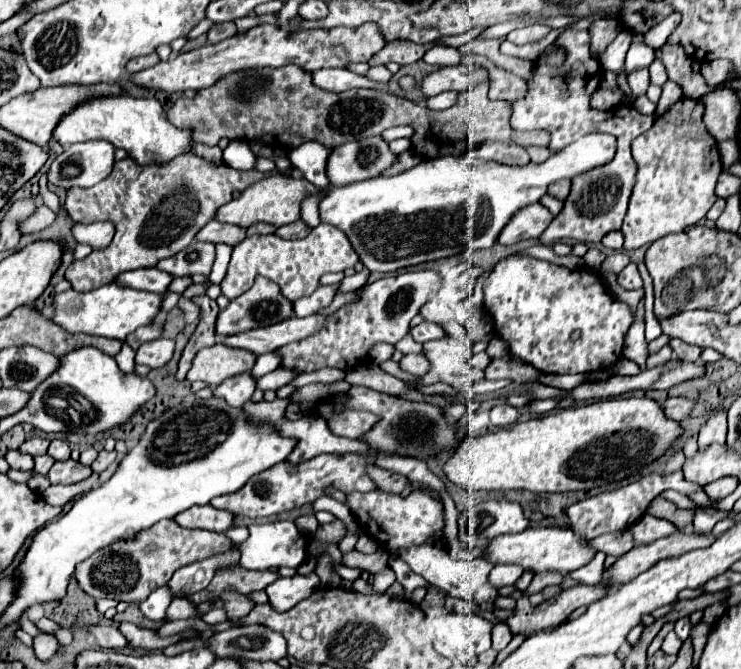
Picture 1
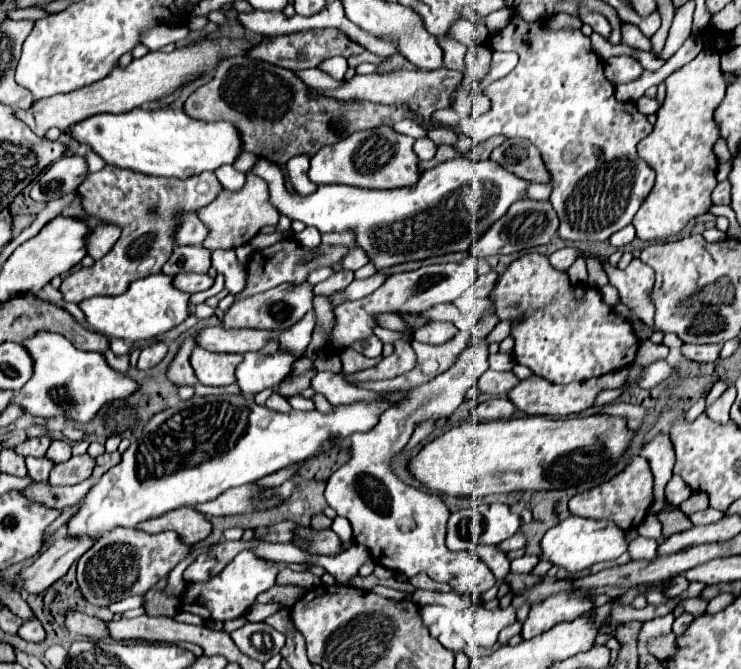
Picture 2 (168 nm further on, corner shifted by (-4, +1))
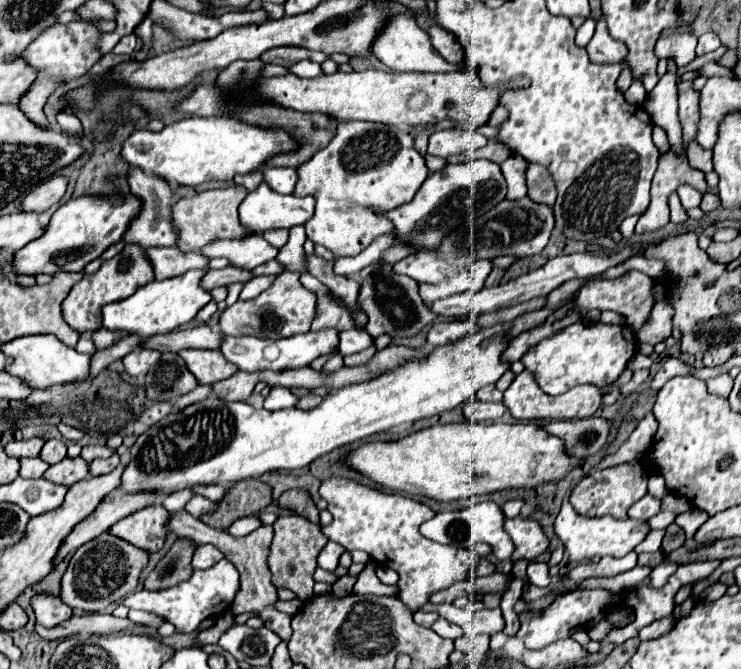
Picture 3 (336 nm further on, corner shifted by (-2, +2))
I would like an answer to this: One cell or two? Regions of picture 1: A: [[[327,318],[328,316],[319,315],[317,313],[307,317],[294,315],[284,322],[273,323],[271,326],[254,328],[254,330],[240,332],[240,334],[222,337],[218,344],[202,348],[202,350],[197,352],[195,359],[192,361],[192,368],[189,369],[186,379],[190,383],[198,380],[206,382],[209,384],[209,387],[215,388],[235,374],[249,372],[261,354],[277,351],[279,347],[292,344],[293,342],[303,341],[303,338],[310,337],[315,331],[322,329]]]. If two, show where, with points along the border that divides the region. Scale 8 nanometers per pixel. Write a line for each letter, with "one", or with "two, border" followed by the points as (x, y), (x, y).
A: two, border (219, 341), (229, 347), (246, 349), (257, 357)

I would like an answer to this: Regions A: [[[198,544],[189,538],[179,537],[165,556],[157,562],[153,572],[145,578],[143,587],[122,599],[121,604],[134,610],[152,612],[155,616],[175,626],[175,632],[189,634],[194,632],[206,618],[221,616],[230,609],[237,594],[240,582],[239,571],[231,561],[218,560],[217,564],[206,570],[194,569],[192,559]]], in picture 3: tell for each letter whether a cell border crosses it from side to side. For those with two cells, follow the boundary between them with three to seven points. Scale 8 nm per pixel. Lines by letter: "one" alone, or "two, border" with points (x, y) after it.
A: two, border (194, 569), (187, 579), (174, 583), (169, 587), (161, 589), (142, 588)

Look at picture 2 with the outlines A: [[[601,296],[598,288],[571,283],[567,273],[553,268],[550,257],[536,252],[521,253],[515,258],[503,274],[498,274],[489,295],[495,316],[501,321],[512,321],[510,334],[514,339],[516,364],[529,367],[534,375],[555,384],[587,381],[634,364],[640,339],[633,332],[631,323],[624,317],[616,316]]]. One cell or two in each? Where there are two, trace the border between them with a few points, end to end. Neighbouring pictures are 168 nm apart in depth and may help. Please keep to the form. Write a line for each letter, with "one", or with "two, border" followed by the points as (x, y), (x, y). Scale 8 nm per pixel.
A: one

